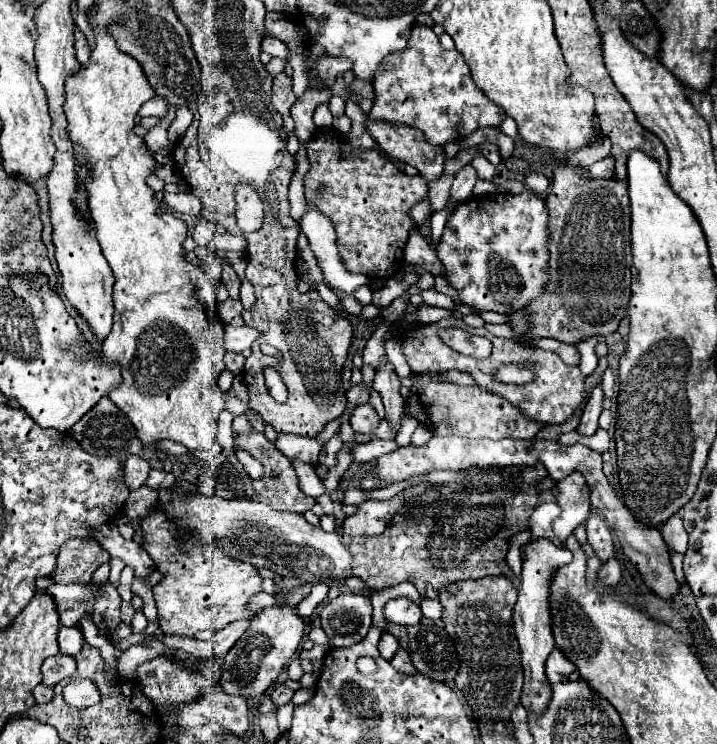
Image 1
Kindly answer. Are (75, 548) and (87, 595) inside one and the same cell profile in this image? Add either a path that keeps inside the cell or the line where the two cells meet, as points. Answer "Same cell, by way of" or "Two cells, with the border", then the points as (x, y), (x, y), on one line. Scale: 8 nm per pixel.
Two cells, with the border (55, 583), (77, 583), (84, 585), (90, 583)

